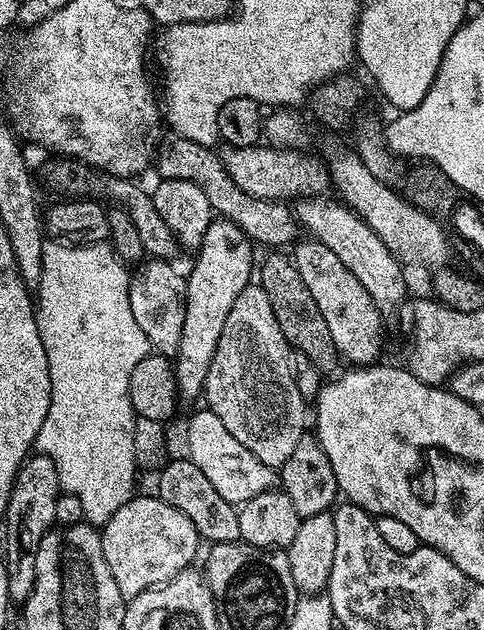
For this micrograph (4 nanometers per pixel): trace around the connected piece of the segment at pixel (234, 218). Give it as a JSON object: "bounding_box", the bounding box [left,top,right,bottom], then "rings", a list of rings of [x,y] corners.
{"bounding_box":[154,136,298,247],"rings":[[[169,136],[169,141],[160,145],[160,150],[154,153],[154,169],[161,174],[163,180],[173,181],[182,179],[194,183],[194,187],[202,187],[206,191],[206,199],[210,199],[213,210],[221,218],[234,222],[241,231],[248,236],[249,241],[260,245],[272,245],[268,247],[291,246],[297,240],[298,222],[295,212],[287,204],[279,201],[264,201],[254,195],[248,195],[246,191],[234,183],[224,166],[221,154],[215,148],[194,143],[194,139]]]}

